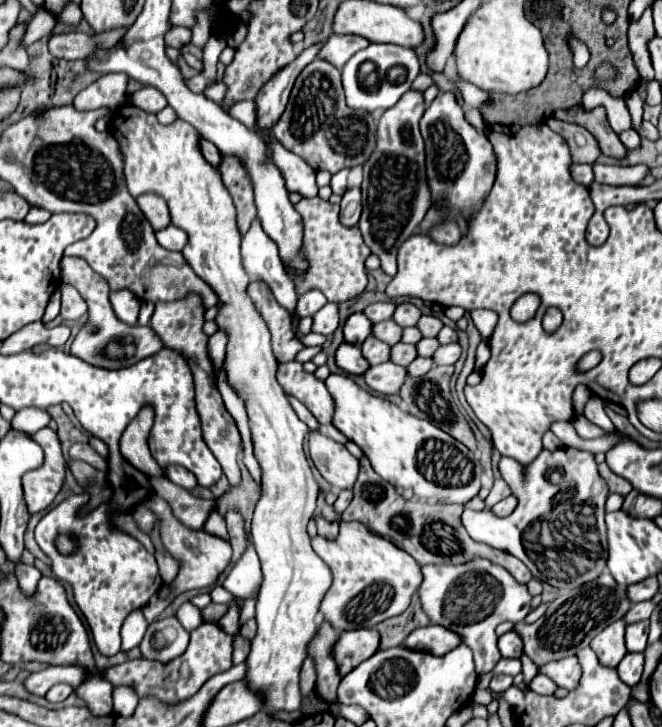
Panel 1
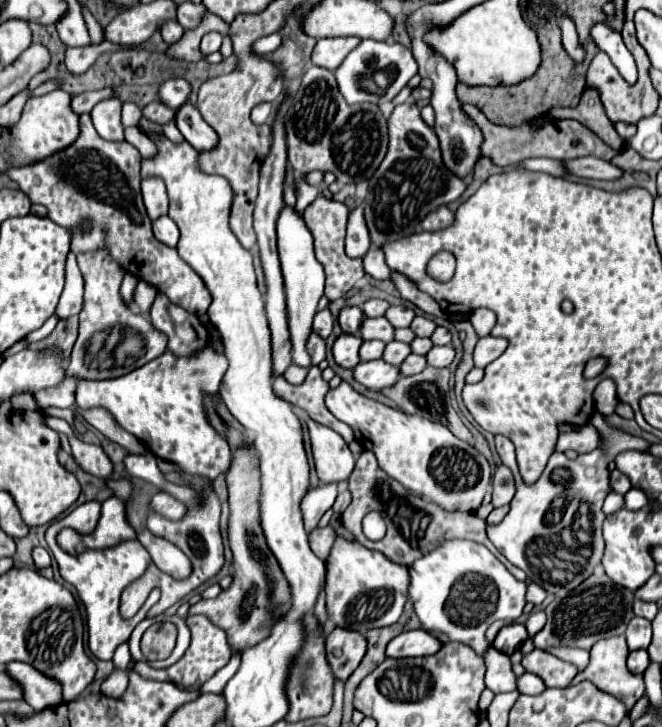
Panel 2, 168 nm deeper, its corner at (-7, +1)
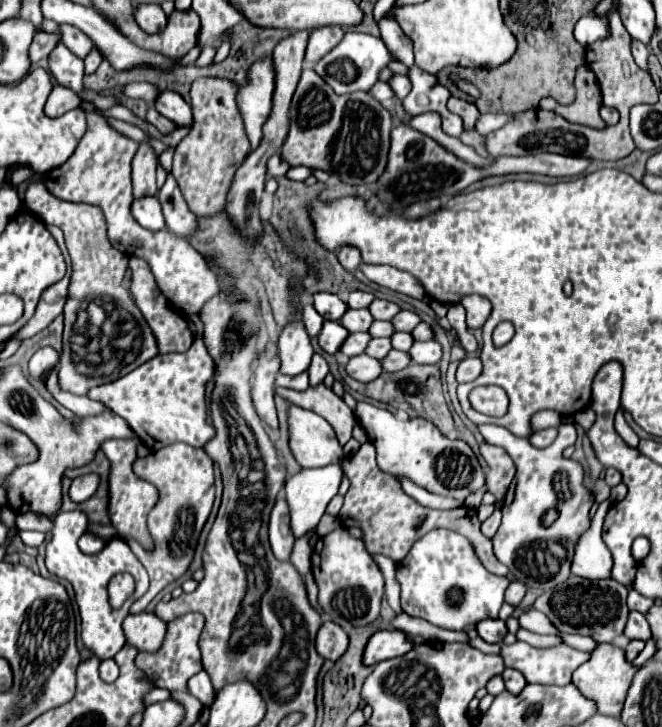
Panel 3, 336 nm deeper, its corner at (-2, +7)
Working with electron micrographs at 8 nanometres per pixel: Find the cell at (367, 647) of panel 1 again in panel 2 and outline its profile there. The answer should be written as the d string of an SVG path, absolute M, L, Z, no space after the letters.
M335 627L327 635L327 661L333 669L333 675L345 681L361 663L367 651L367 641L361 633Z

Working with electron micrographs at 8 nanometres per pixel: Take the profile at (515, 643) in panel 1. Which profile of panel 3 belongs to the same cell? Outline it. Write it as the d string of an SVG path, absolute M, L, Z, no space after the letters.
M484 619L476 625L476 629L478 629L478 635L488 643L502 643L502 639L508 633L506 623L502 619Z

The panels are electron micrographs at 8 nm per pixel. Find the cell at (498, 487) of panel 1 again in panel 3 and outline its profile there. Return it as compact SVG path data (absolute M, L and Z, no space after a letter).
M488 443L480 445L480 453L490 465L490 473L486 475L488 491L496 497L496 501L502 501L508 491L508 485L514 479L514 463L504 449L488 445Z

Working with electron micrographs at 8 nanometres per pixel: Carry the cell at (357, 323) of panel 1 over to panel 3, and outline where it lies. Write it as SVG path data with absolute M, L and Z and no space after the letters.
M316 293L314 305L316 305L316 311L328 321L340 321L340 317L348 311L348 305L332 293Z

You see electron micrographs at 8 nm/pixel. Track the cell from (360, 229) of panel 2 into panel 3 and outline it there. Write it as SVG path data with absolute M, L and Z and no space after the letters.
M342 245L340 249L338 249L338 259L340 259L340 263L348 269L348 271L356 271L358 269L358 265L360 265L360 261L362 261L362 255L360 255L360 249L356 249L356 247L352 247L352 245Z

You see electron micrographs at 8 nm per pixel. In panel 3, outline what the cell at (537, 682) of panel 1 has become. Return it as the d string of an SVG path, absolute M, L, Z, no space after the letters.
M504 669L504 673L502 673L502 677L504 677L504 683L506 683L506 689L510 691L510 693L520 693L524 687L526 687L526 679L524 679L524 675L520 673L520 671L516 671L516 669Z

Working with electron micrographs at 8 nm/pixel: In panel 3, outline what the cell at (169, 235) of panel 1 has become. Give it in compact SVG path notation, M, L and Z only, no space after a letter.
M156 197L134 199L132 215L148 231L162 231L166 227L164 215L162 215L162 209L160 209L160 201Z

